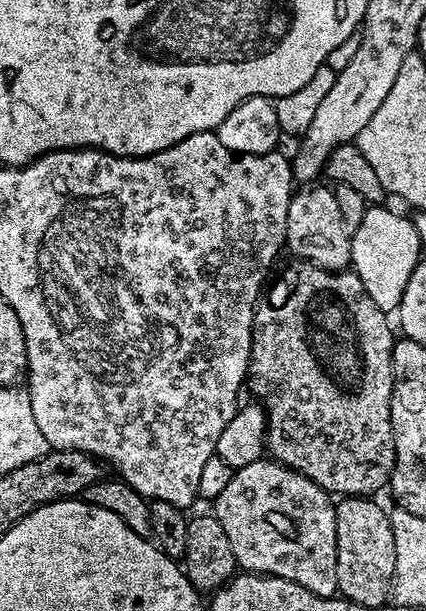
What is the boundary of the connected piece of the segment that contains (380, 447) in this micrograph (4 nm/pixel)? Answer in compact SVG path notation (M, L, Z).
M299 260L298 265L290 269L290 273L298 281L322 281L322 289L290 289L290 281L282 277L274 286L269 286L268 292L254 306L254 334L252 335L252 351L250 352L250 371L248 374L248 389L255 393L257 404L266 411L266 453L273 460L294 469L300 475L312 479L324 492L331 495L347 497L369 498L378 495L381 489L385 490L390 483L390 477L394 473L394 432L392 431L392 419L390 418L390 404L392 403L392 391L396 384L393 373L392 355L396 340L396 334L390 330L390 325L385 312L379 312L364 283L353 271L335 271L333 269L321 269L310 264L309 261Z

